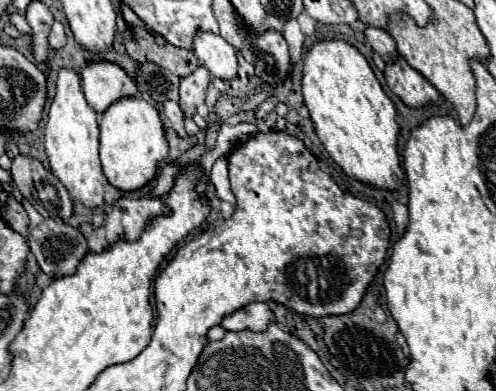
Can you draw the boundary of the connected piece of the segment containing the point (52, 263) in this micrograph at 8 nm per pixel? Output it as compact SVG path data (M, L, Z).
M24 200L22 206L24 206L24 210L26 210L28 216L30 216L30 238L28 238L28 244L30 244L32 254L34 254L36 260L38 260L38 266L40 266L48 276L54 276L54 278L56 278L56 276L72 274L72 272L76 270L78 262L90 252L88 246L86 246L84 236L82 236L76 228L64 224L62 220L42 218L28 200Z

